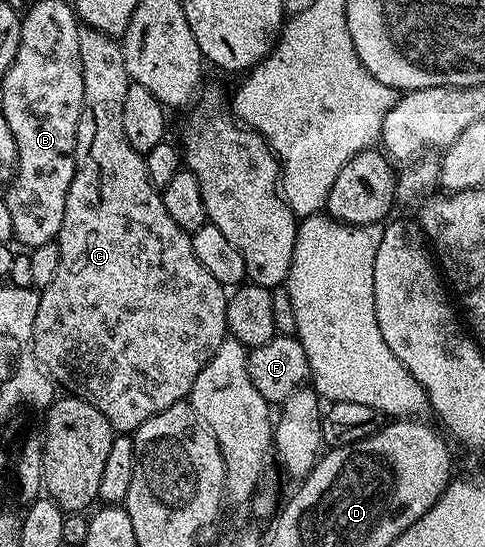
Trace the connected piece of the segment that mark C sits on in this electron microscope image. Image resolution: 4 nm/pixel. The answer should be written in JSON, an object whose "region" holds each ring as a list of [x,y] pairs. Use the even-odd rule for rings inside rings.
{"region":[[[88,25],[79,26],[79,61],[83,61],[83,109],[79,113],[79,129],[77,130],[77,148],[75,149],[75,173],[71,177],[71,189],[67,189],[67,205],[63,209],[63,225],[59,229],[55,242],[59,245],[59,269],[52,279],[51,285],[47,285],[40,292],[41,300],[39,301],[39,313],[35,317],[35,329],[33,330],[33,352],[35,357],[40,361],[42,367],[45,368],[46,375],[53,380],[54,384],[66,387],[66,392],[72,393],[78,399],[85,399],[91,405],[95,405],[95,409],[99,409],[99,413],[103,413],[103,417],[107,417],[107,421],[113,426],[114,432],[132,433],[137,430],[139,425],[143,425],[143,421],[147,421],[151,417],[155,417],[155,413],[163,413],[163,409],[167,409],[171,405],[188,400],[189,390],[195,385],[195,377],[199,377],[199,373],[203,369],[203,365],[207,365],[207,361],[217,352],[219,345],[227,337],[225,326],[227,325],[227,288],[219,281],[215,281],[215,277],[211,277],[211,273],[207,273],[207,269],[203,269],[203,265],[199,265],[199,257],[195,257],[195,249],[193,248],[193,240],[190,232],[184,231],[179,225],[175,225],[171,213],[167,213],[167,205],[163,205],[160,190],[151,185],[151,177],[147,177],[147,165],[145,164],[144,154],[135,149],[131,149],[131,141],[127,141],[127,132],[123,130],[123,100],[127,97],[127,89],[131,82],[127,73],[127,61],[125,60],[124,46],[114,36],[105,35],[97,30],[96,27]]]}

